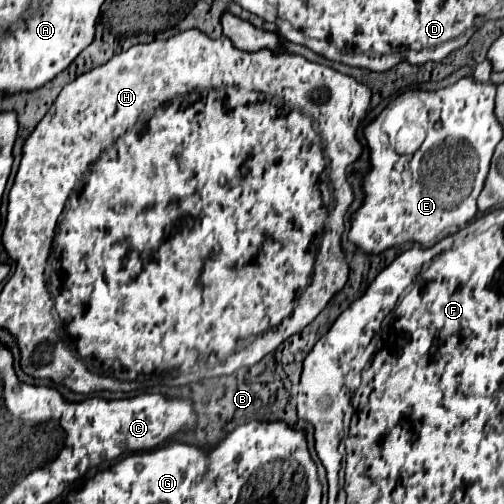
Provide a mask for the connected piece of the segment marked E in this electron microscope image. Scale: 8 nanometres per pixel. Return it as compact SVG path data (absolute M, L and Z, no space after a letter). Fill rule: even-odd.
M470 76L432 93L416 88L396 96L378 118L366 126L364 136L370 146L372 170L364 178L364 194L366 194L364 204L352 216L352 228L348 234L350 242L360 246L368 254L378 254L384 252L386 248L404 242L418 242L422 246L430 246L438 242L442 236L460 230L476 216L478 212L476 198L484 186L494 148L502 140L502 126L494 116L494 94L496 86L492 82L478 84ZM406 124L418 124L426 130L424 144L412 156L400 156L394 150L396 134Z

